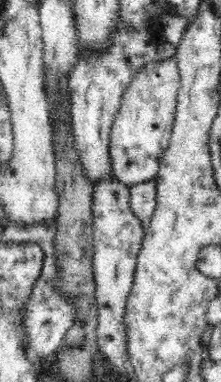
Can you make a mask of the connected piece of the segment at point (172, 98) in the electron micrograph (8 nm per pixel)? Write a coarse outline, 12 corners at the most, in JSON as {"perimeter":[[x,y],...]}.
{"perimeter":[[175,57],[124,91],[109,140],[129,187],[156,178],[181,85]]}

